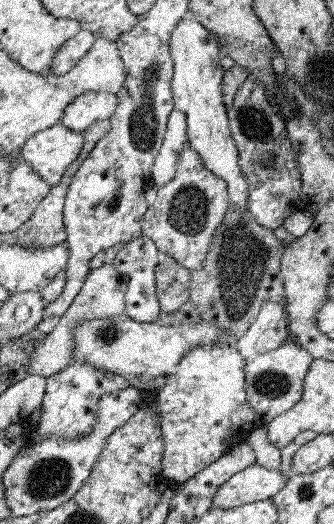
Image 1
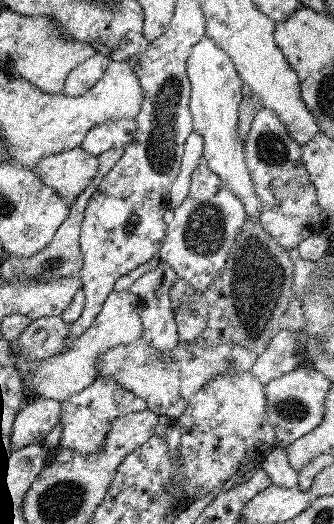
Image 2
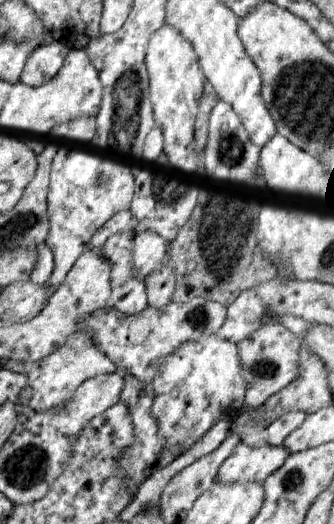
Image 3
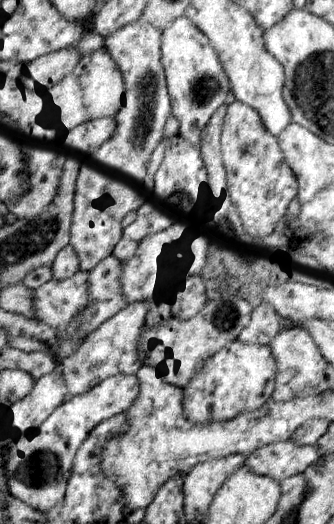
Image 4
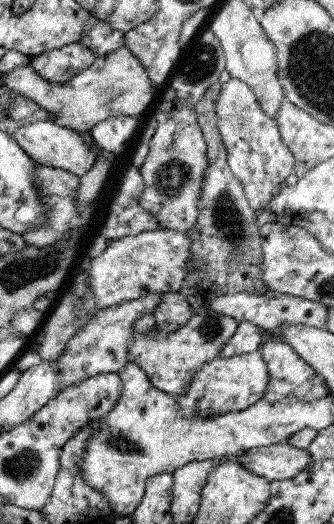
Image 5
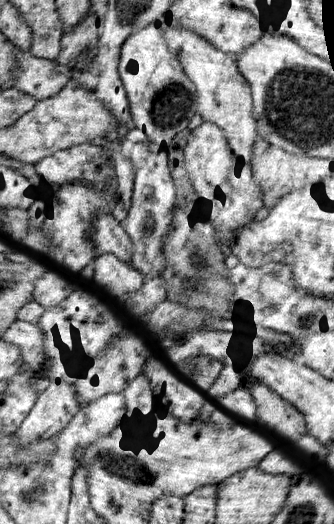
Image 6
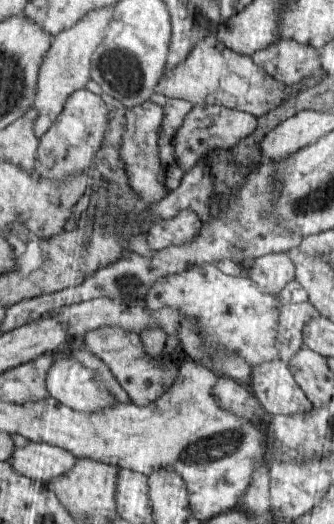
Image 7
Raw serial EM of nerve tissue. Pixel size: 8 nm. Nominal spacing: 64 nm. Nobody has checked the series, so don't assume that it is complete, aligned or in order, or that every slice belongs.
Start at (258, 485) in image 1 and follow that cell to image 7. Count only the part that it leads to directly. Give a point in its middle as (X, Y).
(41, 463)

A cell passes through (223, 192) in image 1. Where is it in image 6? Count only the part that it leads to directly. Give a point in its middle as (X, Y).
(154, 198)

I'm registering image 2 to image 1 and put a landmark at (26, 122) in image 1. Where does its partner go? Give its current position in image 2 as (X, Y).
(43, 146)

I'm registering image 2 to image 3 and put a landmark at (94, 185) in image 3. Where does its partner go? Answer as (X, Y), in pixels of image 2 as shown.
(127, 229)

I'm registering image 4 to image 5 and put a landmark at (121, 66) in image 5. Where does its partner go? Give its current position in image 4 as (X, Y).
(102, 71)

